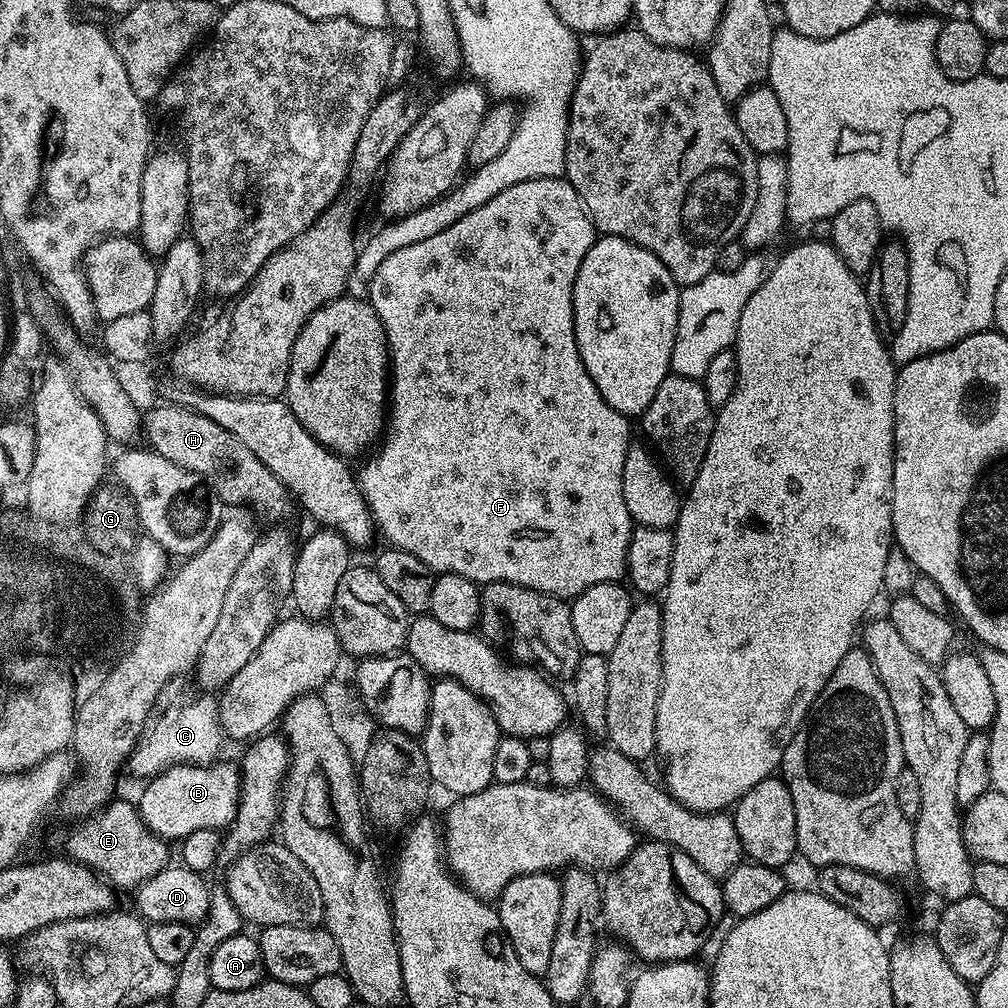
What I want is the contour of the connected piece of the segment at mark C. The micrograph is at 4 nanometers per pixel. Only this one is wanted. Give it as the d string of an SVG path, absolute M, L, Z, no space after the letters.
M200 695L204 696L190 701L189 704L168 708L149 723L128 758L127 771L132 771L136 776L151 778L174 764L210 764L219 757L216 755L219 754L220 747L226 744L222 731L222 716L218 711L217 701L208 697L211 695Z

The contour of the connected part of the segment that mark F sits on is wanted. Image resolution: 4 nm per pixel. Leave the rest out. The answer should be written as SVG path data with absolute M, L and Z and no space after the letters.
M538 178L530 182L518 182L518 186L510 186L510 190L502 190L502 194L494 194L494 198L490 198L490 202L486 202L486 206L478 206L478 210L470 210L470 214L458 218L458 222L454 222L454 226L446 226L446 230L442 230L442 234L434 234L434 238L426 238L422 242L414 242L414 246L406 246L402 250L394 250L394 254L390 254L390 258L386 258L386 262L382 262L382 266L378 266L374 278L367 281L366 288L368 288L368 293L366 293L366 299L378 314L388 339L390 419L387 421L386 431L383 433L378 447L367 457L369 460L361 466L360 472L358 468L360 489L364 495L365 502L368 504L368 509L372 512L372 519L379 535L381 532L388 539L387 543L391 547L406 550L410 554L414 554L414 558L422 558L422 562L426 562L426 566L430 566L432 571L437 574L441 572L462 574L466 578L475 580L477 585L480 586L493 584L500 580L503 584L517 584L535 592L544 592L547 596L561 598L581 596L587 588L595 584L615 584L625 575L628 566L628 547L630 546L630 538L634 527L632 516L626 508L622 484L623 462L630 445L630 439L628 439L628 424L630 424L630 420L629 417L623 416L618 410L614 410L614 406L610 406L606 402L606 398L602 398L598 386L594 386L590 374L586 374L586 366L578 354L578 342L576 341L576 331L574 330L574 318L576 317L574 314L574 302L572 301L574 278L578 278L578 266L582 266L582 258L586 258L586 250L590 250L590 246L596 239L598 239L598 229L591 218L588 217L588 211L584 209L584 204L578 198L578 194L571 182L566 178Z

